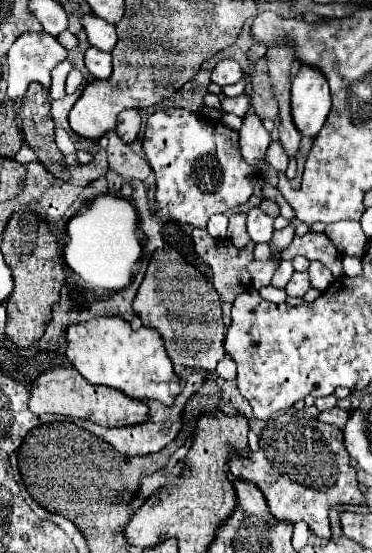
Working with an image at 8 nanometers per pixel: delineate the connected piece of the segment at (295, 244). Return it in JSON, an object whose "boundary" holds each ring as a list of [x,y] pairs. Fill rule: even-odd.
{"boundary":[[[304,234],[304,236],[296,236],[290,246],[286,246],[282,250],[282,258],[284,260],[292,260],[294,256],[306,256],[308,260],[318,260],[322,262],[326,268],[332,270],[332,274],[336,278],[342,276],[342,254],[336,250],[336,246],[332,246],[330,238],[326,234]]]}

